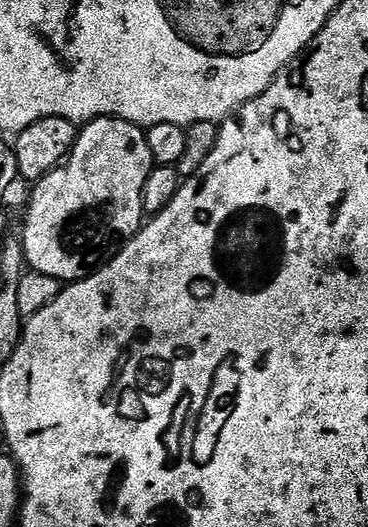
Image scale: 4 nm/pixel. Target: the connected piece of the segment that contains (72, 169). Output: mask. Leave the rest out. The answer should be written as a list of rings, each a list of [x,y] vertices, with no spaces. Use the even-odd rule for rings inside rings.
[[[97,117],[95,121],[89,121],[79,130],[76,138],[76,146],[68,154],[67,162],[59,165],[54,171],[50,171],[41,181],[35,182],[31,186],[32,198],[28,201],[28,210],[24,213],[24,233],[22,232],[22,244],[24,247],[24,259],[27,268],[34,273],[52,276],[61,283],[71,283],[80,281],[83,277],[89,277],[101,265],[112,260],[120,251],[120,246],[131,237],[136,236],[142,228],[145,220],[144,211],[144,188],[146,179],[152,174],[154,162],[150,155],[148,138],[145,130],[138,125],[132,125],[129,121],[123,121],[117,117]]]

